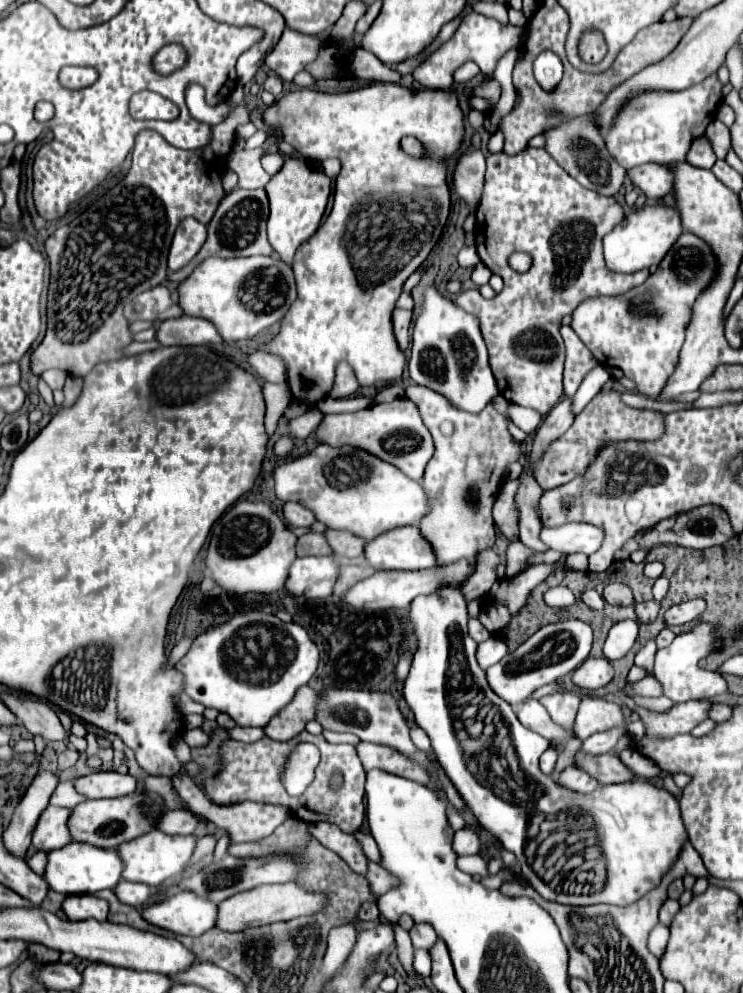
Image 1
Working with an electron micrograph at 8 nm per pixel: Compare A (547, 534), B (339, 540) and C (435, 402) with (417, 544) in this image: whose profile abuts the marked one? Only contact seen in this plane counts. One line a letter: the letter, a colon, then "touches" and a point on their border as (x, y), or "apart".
A: apart
B: touches (364, 549)
C: touches (429, 543)

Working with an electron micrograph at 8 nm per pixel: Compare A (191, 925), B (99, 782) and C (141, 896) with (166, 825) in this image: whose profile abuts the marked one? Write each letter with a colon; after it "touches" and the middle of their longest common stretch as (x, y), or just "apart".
A: apart
B: apart
C: apart

